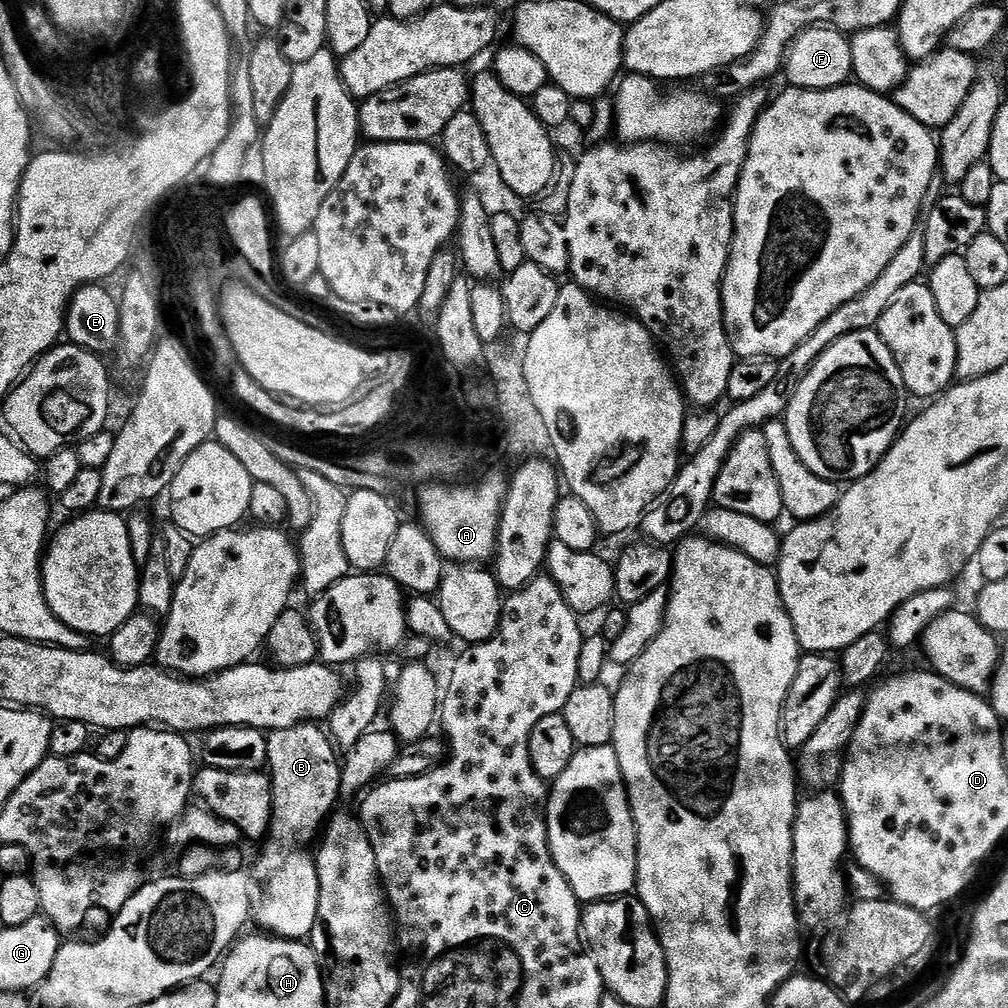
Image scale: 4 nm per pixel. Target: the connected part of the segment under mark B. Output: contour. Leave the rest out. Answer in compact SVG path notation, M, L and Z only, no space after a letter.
M316 722L270 732L267 738L266 768L272 778L272 826L262 844L264 853L260 856L259 876L262 895L254 920L264 927L261 929L265 933L281 936L283 940L304 942L318 927L320 901L316 861L307 848L312 839L314 844L321 835L326 821L333 815L332 807L341 799L342 760L336 757L338 748L331 735Z

